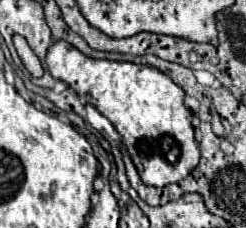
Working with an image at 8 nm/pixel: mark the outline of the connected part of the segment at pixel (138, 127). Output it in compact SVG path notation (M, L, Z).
M65 40L49 46L47 66L53 78L63 80L79 96L91 96L87 100L113 122L147 186L179 182L197 166L199 148L193 136L191 110L183 104L185 92L169 76L151 66L89 58Z

